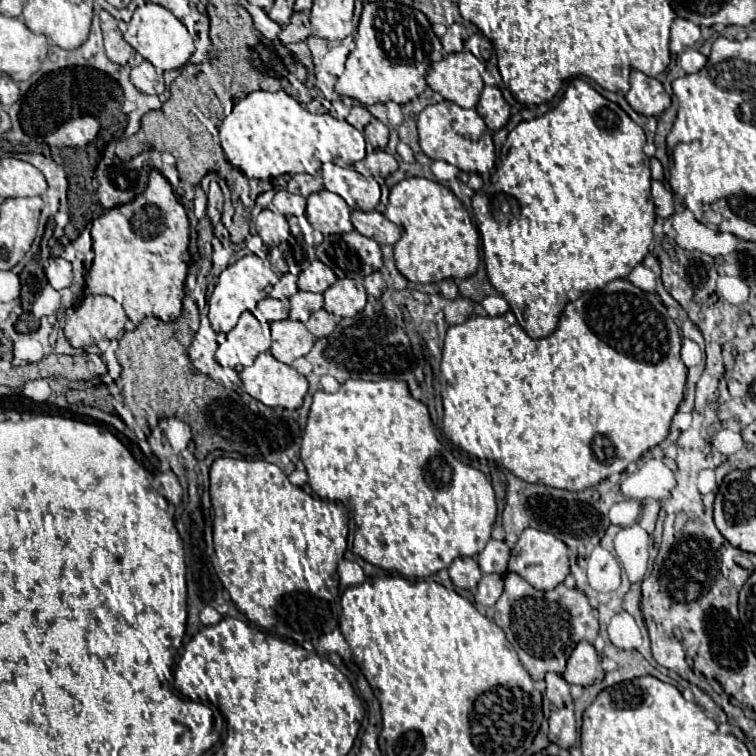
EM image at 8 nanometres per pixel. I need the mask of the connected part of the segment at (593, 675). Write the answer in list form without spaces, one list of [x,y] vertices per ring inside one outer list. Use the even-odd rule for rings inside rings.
[[[579,642],[567,660],[567,670],[563,678],[569,684],[591,686],[597,680],[603,680],[601,670],[601,656],[589,642]]]

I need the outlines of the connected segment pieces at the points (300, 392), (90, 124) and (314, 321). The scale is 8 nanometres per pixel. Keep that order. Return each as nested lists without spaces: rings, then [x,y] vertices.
[[[271,352],[259,354],[255,358],[253,366],[245,368],[239,376],[241,376],[241,382],[245,386],[245,392],[269,408],[281,406],[287,410],[297,410],[297,408],[301,408],[303,398],[307,394],[307,378],[301,376],[293,366],[279,362]]]
[[[81,116],[75,120],[69,120],[61,128],[57,128],[53,134],[49,134],[44,141],[49,146],[87,146],[95,140],[100,130],[100,123],[93,116]]]
[[[317,310],[317,314],[311,314],[305,326],[311,334],[315,334],[317,338],[323,338],[335,330],[335,320],[325,310]]]

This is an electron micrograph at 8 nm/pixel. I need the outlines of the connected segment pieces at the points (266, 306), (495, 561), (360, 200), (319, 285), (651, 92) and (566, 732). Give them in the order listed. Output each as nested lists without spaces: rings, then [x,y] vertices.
[[[265,298],[257,304],[257,308],[261,310],[261,314],[265,316],[267,322],[275,322],[275,320],[285,320],[289,318],[289,308],[275,298]]]
[[[489,540],[485,550],[479,554],[477,562],[481,566],[481,570],[485,574],[497,572],[497,574],[505,574],[507,572],[507,562],[509,562],[509,548],[505,542],[499,540]]]
[[[327,162],[321,168],[321,176],[323,176],[325,188],[329,192],[339,194],[351,210],[363,210],[363,212],[375,210],[381,196],[377,182],[373,188],[371,182],[365,176],[361,176],[357,170],[341,168],[333,162]]]
[[[313,260],[301,274],[299,274],[299,290],[307,292],[325,292],[331,284],[337,282],[337,276],[329,266],[325,266],[319,260]]]
[[[633,70],[631,74],[631,90],[625,94],[625,100],[637,114],[655,118],[659,118],[671,106],[671,98],[663,90],[661,82],[657,78],[645,76],[639,70]]]
[[[555,708],[549,716],[549,740],[565,750],[575,746],[577,740],[577,724],[575,714],[569,708]]]

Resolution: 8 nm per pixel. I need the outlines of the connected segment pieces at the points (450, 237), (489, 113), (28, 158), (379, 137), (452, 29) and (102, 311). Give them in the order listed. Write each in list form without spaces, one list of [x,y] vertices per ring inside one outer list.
[[[405,178],[391,188],[385,216],[401,228],[401,240],[395,244],[395,266],[397,270],[415,284],[437,284],[441,280],[465,280],[477,272],[479,264],[479,232],[467,210],[461,206],[457,196],[443,184],[427,178]]]
[[[485,86],[485,90],[481,92],[481,98],[479,98],[479,104],[477,104],[477,112],[481,114],[481,118],[485,120],[489,130],[497,132],[507,124],[507,120],[511,117],[510,108],[509,104],[505,102],[503,94],[499,92],[499,88]]]
[[[15,154],[15,156],[43,172],[49,184],[49,192],[43,196],[45,202],[67,202],[67,176],[63,166],[53,162],[53,158],[45,158],[43,154]]]
[[[371,120],[365,126],[365,140],[375,146],[375,148],[385,148],[387,146],[387,138],[389,138],[389,130],[385,124],[381,124],[379,120]]]
[[[459,23],[452,24],[449,26],[449,30],[445,32],[445,36],[441,37],[443,50],[445,50],[447,54],[451,54],[451,52],[461,52],[465,38],[467,38],[465,27]]]
[[[85,296],[65,322],[65,338],[73,348],[87,348],[99,340],[115,340],[127,322],[121,304],[111,296]]]

